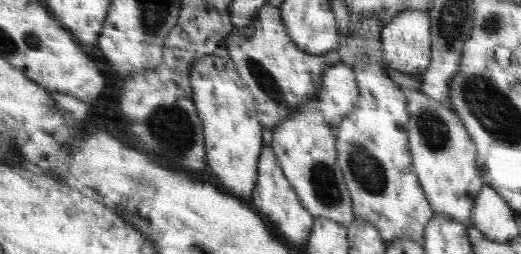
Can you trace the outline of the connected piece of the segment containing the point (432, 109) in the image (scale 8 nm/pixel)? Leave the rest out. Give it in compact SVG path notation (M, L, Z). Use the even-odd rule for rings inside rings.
M419 88L407 99L407 111L411 111L414 172L418 173L431 210L463 224L472 223L474 205L485 180L477 167L478 148L463 126L461 117L447 104L423 94Z

